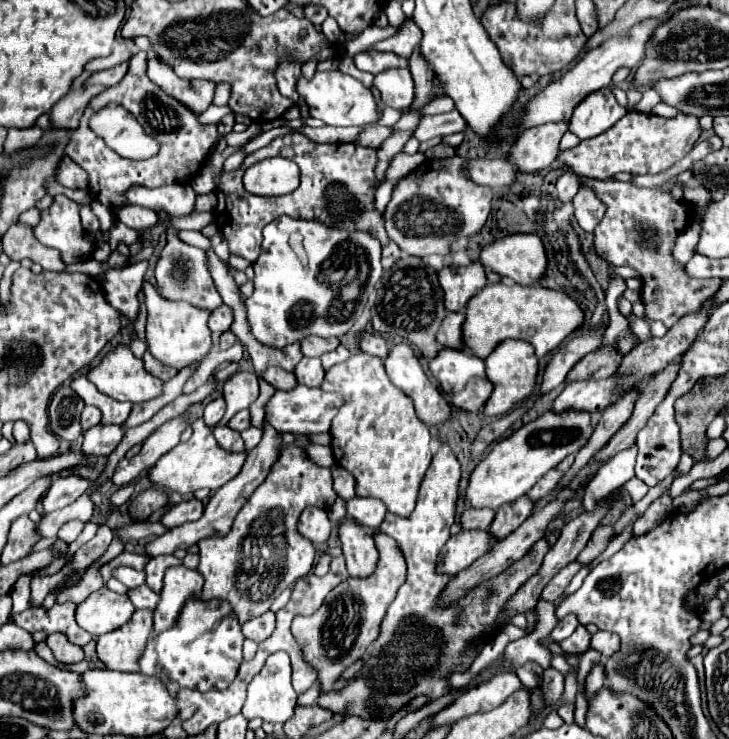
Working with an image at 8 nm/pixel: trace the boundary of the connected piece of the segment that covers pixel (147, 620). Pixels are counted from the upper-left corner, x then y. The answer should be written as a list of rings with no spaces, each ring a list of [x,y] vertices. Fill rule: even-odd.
[[[139,609],[131,615],[131,621],[127,621],[127,625],[121,625],[113,633],[97,637],[97,655],[107,669],[139,671],[139,657],[145,651],[151,631],[153,611]]]

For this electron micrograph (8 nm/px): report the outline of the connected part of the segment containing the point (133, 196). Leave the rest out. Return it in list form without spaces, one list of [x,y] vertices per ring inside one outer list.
[[[171,183],[157,189],[149,189],[149,187],[129,189],[125,199],[129,205],[141,205],[153,211],[163,209],[173,217],[181,217],[193,213],[195,193],[189,183]]]

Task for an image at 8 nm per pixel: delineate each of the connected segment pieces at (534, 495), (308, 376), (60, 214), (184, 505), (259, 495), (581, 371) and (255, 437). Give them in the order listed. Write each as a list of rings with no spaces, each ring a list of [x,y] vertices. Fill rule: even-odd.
[[[551,469],[551,473],[545,473],[545,475],[543,475],[543,477],[541,477],[533,487],[531,487],[531,493],[527,493],[527,497],[533,499],[533,501],[537,501],[537,499],[549,495],[549,493],[553,491],[553,487],[559,483],[561,475],[563,475],[561,471]]]
[[[303,357],[295,367],[295,377],[299,383],[307,387],[321,387],[321,381],[325,377],[325,369],[321,367],[321,359],[307,359]]]
[[[55,195],[49,209],[41,211],[41,221],[33,227],[37,241],[57,249],[65,265],[91,259],[95,245],[87,237],[79,219],[79,205],[65,195]]]
[[[189,499],[189,501],[181,501],[177,505],[173,505],[169,511],[163,513],[161,523],[163,527],[177,527],[183,525],[187,521],[197,521],[203,513],[203,503],[199,499]]]
[[[293,445],[283,449],[265,481],[237,513],[231,531],[205,537],[197,543],[201,557],[197,569],[205,577],[201,597],[205,601],[213,597],[229,601],[241,623],[269,611],[273,599],[279,597],[283,589],[313,569],[315,547],[295,531],[301,511],[311,505],[329,509],[335,499],[333,477],[327,467],[315,465],[305,449]]]
[[[609,345],[601,351],[593,351],[593,353],[585,355],[579,363],[575,363],[571,373],[567,375],[567,383],[581,381],[581,379],[595,379],[595,381],[597,379],[607,379],[615,373],[621,359],[623,357],[619,357],[615,353],[613,345]]]
[[[249,427],[249,429],[245,429],[245,431],[241,433],[241,437],[243,437],[243,441],[245,441],[245,449],[251,451],[255,445],[259,445],[259,441],[261,441],[261,437],[263,437],[263,431],[261,431],[261,429],[255,429],[255,427]]]

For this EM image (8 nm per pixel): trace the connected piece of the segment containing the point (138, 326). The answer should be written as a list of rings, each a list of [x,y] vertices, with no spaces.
[[[139,291],[138,293],[138,299],[140,302],[140,311],[139,315],[137,317],[137,321],[135,321],[133,327],[134,330],[137,332],[138,337],[146,342],[146,335],[145,335],[145,327],[146,327],[146,317],[147,317],[147,309],[145,307],[145,300],[143,291]]]

